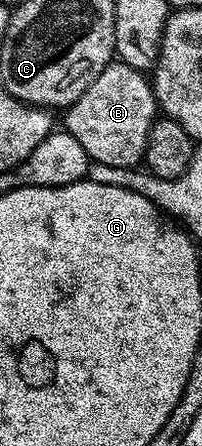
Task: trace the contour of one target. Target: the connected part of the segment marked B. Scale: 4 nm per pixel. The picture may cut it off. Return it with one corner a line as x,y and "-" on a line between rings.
115,59
105,66
101,75
97,75
97,79
93,79
93,83
89,83
89,87
85,87
83,94
72,105
67,106
62,117
62,128
69,135
73,135
77,143
81,143
84,154
92,162
105,163
109,167
133,169
144,160
147,151
147,136
151,130
151,124
157,120
155,91
151,87
150,80
140,70

